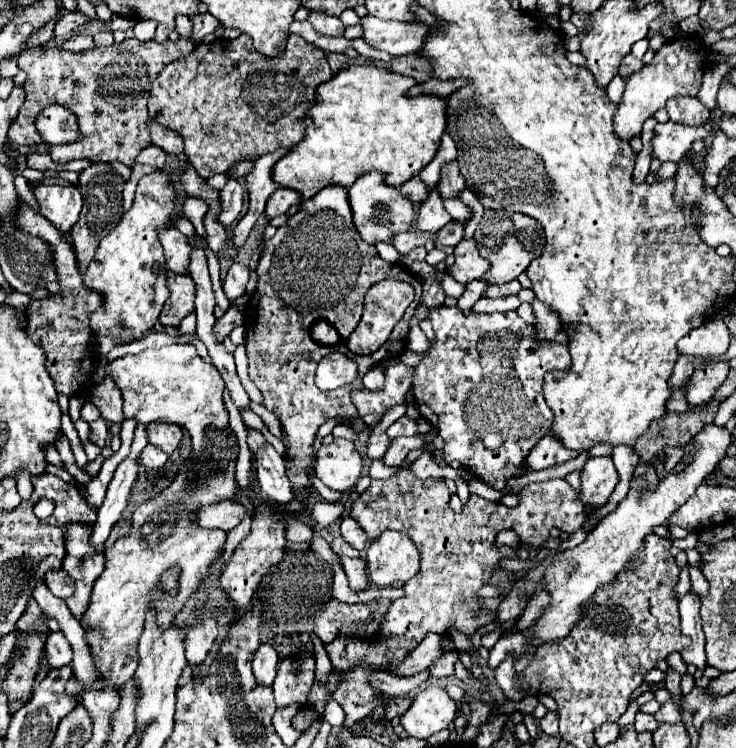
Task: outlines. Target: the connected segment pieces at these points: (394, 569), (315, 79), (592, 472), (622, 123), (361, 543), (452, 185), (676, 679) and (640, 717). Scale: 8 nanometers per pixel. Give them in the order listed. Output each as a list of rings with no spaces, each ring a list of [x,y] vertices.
[[[382,532],[366,550],[368,576],[376,586],[390,586],[392,582],[408,582],[420,570],[420,552],[402,532]]]
[[[242,34],[236,40],[214,40],[198,44],[186,58],[174,60],[166,66],[152,84],[148,114],[166,128],[172,128],[184,138],[184,154],[196,168],[200,178],[224,174],[238,162],[254,162],[258,156],[270,154],[278,148],[292,148],[302,140],[306,122],[304,116],[314,104],[316,88],[332,78],[332,70],[326,62],[326,54],[308,44],[302,36],[290,34],[286,50],[276,58],[258,54],[250,42],[250,36]]]
[[[610,456],[590,458],[582,468],[580,502],[584,508],[598,508],[606,504],[618,484],[618,472]]]
[[[676,38],[662,46],[652,64],[644,66],[640,72],[632,74],[626,82],[624,96],[618,104],[616,120],[614,120],[614,134],[620,140],[632,140],[634,136],[640,136],[642,124],[654,116],[656,110],[664,108],[666,102],[674,96],[696,96],[702,84],[702,74],[706,70],[706,56],[708,50],[696,40],[696,38]]]
[[[344,516],[340,522],[340,532],[348,544],[352,544],[356,550],[364,550],[366,546],[366,532],[354,522],[350,516]]]
[[[448,162],[442,166],[440,180],[438,180],[438,190],[442,198],[456,198],[458,192],[464,188],[464,176],[458,170],[458,162]]]
[[[670,666],[666,671],[665,688],[673,695],[675,703],[681,702],[680,681],[682,674],[674,671]]]
[[[636,712],[634,728],[636,728],[638,732],[654,732],[654,730],[658,728],[658,722],[656,722],[656,720],[654,720],[654,716],[650,716],[650,714]]]

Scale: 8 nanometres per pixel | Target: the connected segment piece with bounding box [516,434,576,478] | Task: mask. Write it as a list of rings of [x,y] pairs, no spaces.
[[[548,434],[538,442],[538,446],[534,446],[534,450],[530,450],[530,454],[526,456],[526,470],[522,470],[522,474],[516,474],[516,478],[524,476],[528,472],[550,468],[554,464],[564,464],[572,458],[576,458],[576,452],[564,448],[560,440],[556,440]]]

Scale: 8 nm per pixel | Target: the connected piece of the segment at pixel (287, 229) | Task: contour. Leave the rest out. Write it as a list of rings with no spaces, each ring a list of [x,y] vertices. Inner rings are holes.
[[[326,186],[326,190],[320,190],[314,198],[304,200],[302,202],[302,210],[294,216],[288,218],[288,222],[284,226],[278,228],[278,232],[264,244],[258,268],[258,286],[254,290],[254,294],[250,296],[248,304],[246,304],[246,314],[244,314],[244,326],[246,326],[246,354],[248,354],[248,374],[250,380],[258,386],[258,390],[262,392],[264,398],[264,406],[276,414],[276,418],[280,420],[280,426],[284,430],[284,458],[286,458],[286,474],[290,478],[292,484],[292,492],[298,490],[308,490],[310,488],[310,470],[314,468],[314,438],[318,428],[334,416],[344,416],[344,418],[356,418],[356,406],[350,402],[350,390],[352,388],[338,388],[334,392],[322,392],[320,388],[316,388],[314,384],[314,372],[318,362],[332,354],[334,350],[348,354],[356,366],[358,366],[358,376],[354,380],[354,390],[362,388],[362,376],[372,370],[372,366],[388,362],[388,360],[396,360],[394,356],[400,356],[406,350],[406,342],[408,342],[408,320],[402,320],[400,328],[396,328],[390,336],[390,340],[376,350],[370,356],[354,356],[346,346],[320,346],[318,342],[314,342],[310,338],[310,326],[312,322],[324,318],[328,320],[338,334],[346,340],[350,336],[350,332],[354,332],[354,328],[358,326],[358,320],[362,316],[362,304],[364,304],[364,294],[368,292],[368,288],[380,280],[404,280],[408,282],[414,292],[416,292],[416,300],[412,306],[418,304],[420,296],[422,296],[422,284],[420,280],[408,272],[404,266],[396,264],[392,266],[390,262],[382,260],[378,256],[378,250],[372,244],[366,244],[358,230],[352,224],[352,212],[350,212],[350,204],[348,204],[348,192],[342,186]]]

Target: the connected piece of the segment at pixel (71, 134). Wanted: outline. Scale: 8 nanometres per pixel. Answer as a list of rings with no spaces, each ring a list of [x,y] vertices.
[[[48,106],[36,122],[36,128],[48,144],[70,144],[78,138],[78,120],[64,106]]]

